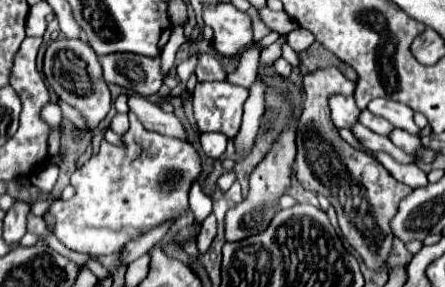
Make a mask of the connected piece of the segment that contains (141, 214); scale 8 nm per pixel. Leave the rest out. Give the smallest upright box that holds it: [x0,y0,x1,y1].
[49,113,201,255]

